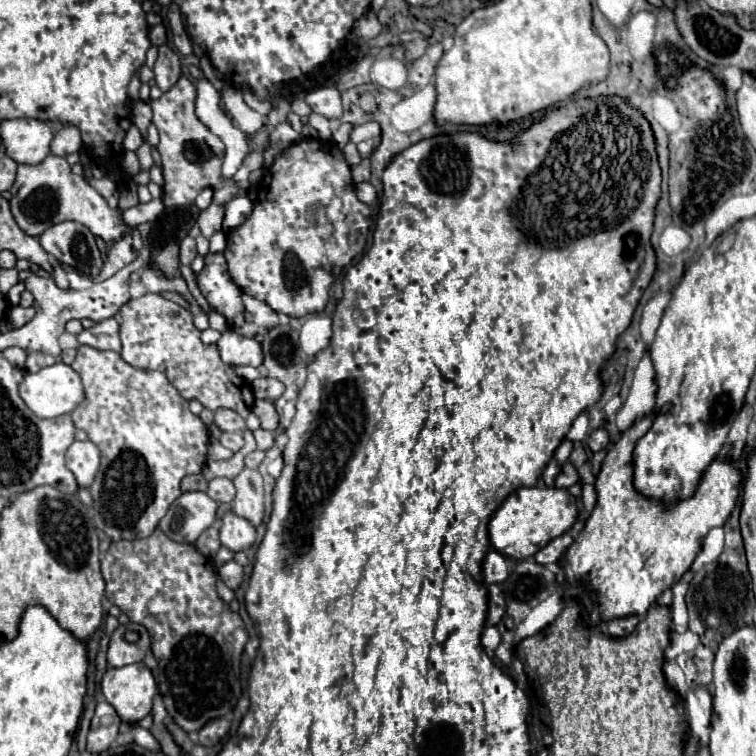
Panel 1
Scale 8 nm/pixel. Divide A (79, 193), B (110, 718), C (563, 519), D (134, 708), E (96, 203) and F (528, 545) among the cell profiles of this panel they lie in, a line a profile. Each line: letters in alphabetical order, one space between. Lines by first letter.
A E
B
C F
D

